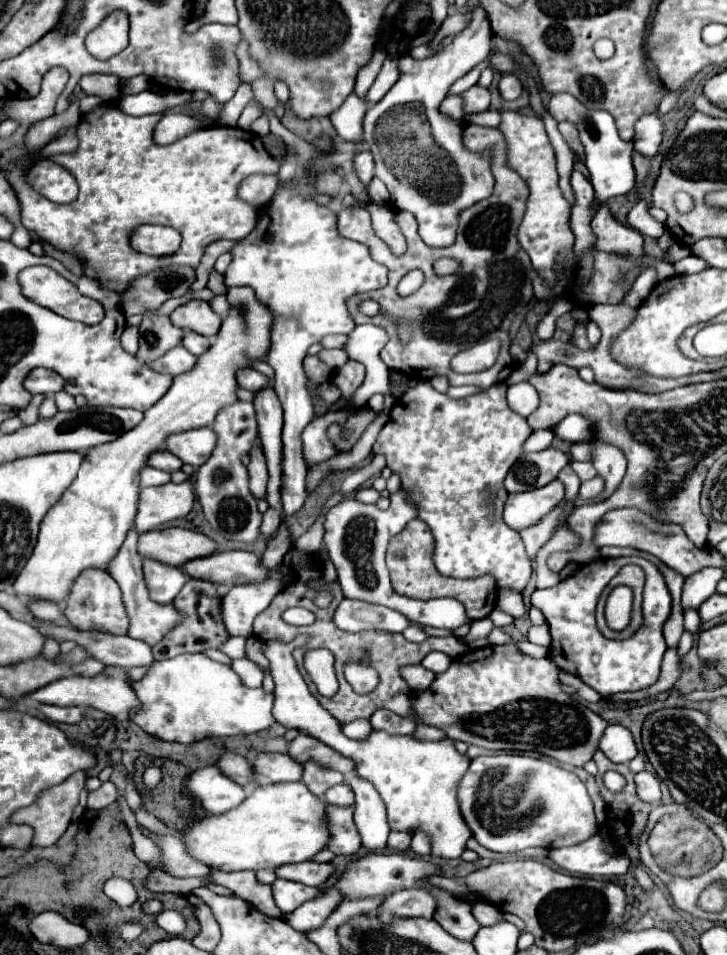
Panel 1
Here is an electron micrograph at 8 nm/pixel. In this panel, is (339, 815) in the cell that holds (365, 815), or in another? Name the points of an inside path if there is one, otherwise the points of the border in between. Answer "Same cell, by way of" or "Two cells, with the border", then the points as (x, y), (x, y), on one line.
Two cells, with the border (355, 805), (355, 812), (353, 817), (354, 822), (358, 827), (359, 833), (361, 834), (361, 845)

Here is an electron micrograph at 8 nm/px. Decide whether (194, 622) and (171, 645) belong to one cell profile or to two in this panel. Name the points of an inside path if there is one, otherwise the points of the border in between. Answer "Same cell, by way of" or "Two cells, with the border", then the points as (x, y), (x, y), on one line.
Same cell, by way of (181, 633)

